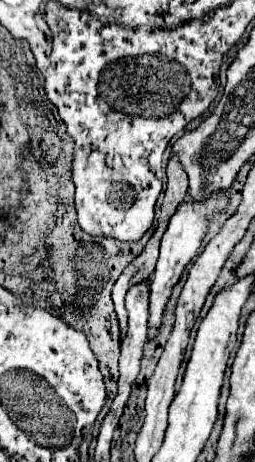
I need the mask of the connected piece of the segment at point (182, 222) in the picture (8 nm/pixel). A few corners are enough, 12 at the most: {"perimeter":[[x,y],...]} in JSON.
{"perimeter":[[231,189],[187,199],[171,217],[151,279],[149,339],[185,265]]}

